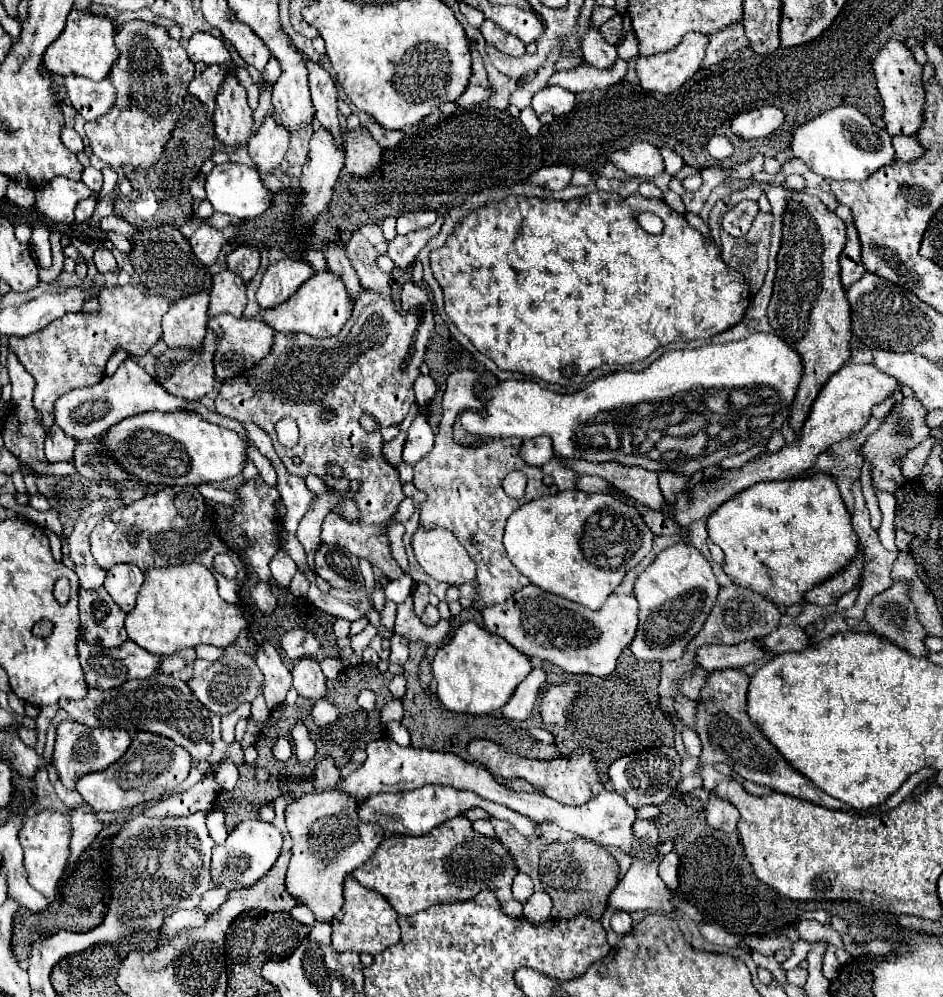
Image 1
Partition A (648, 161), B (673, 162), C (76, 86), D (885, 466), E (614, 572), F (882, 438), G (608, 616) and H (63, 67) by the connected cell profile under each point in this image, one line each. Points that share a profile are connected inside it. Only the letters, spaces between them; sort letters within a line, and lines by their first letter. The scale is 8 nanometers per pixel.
A
B
C
D F
E
G
H

